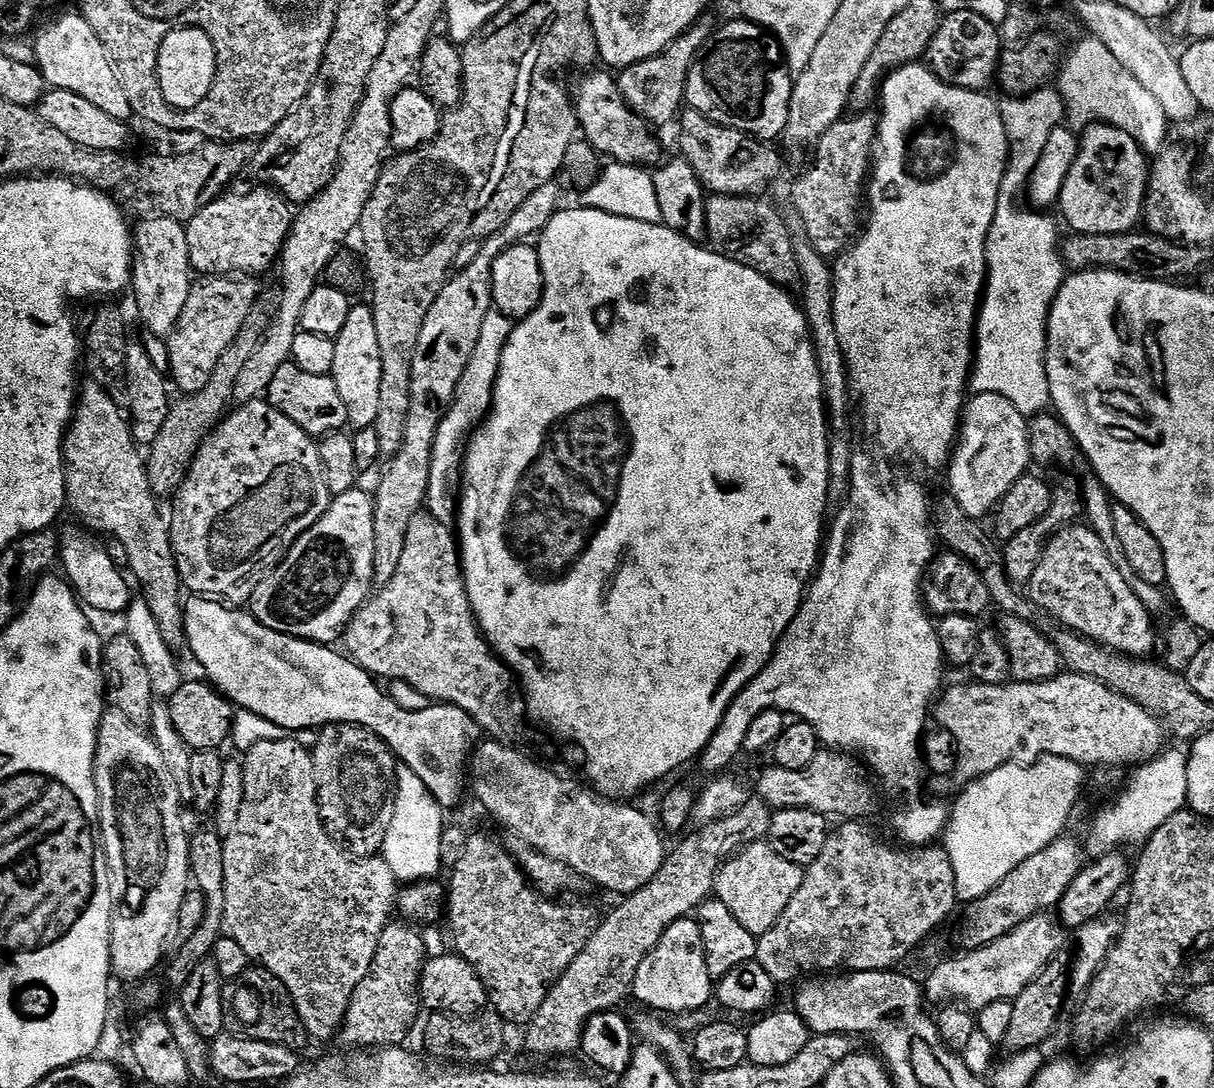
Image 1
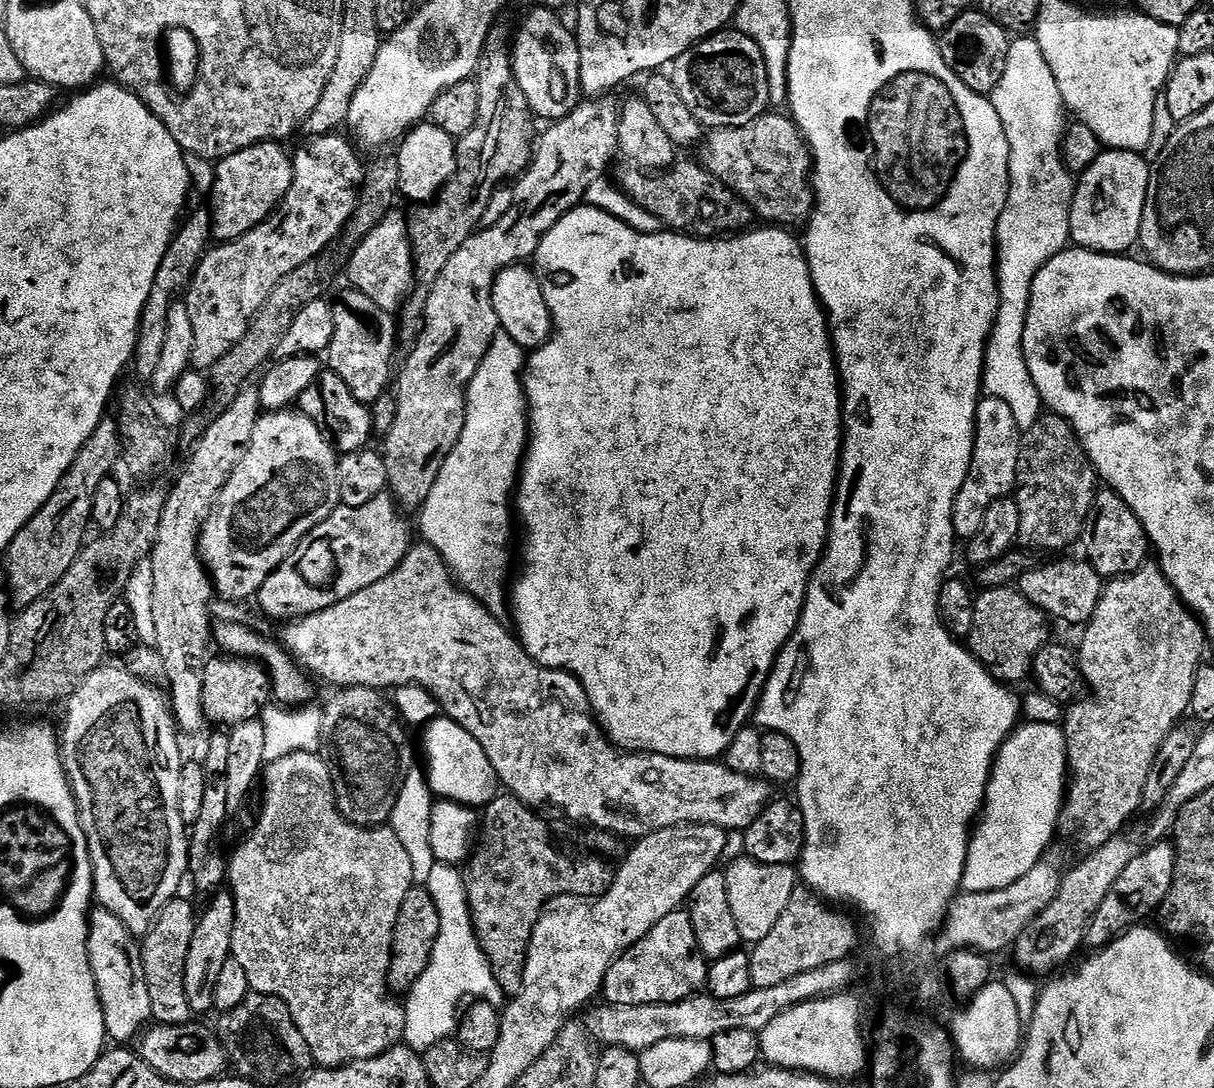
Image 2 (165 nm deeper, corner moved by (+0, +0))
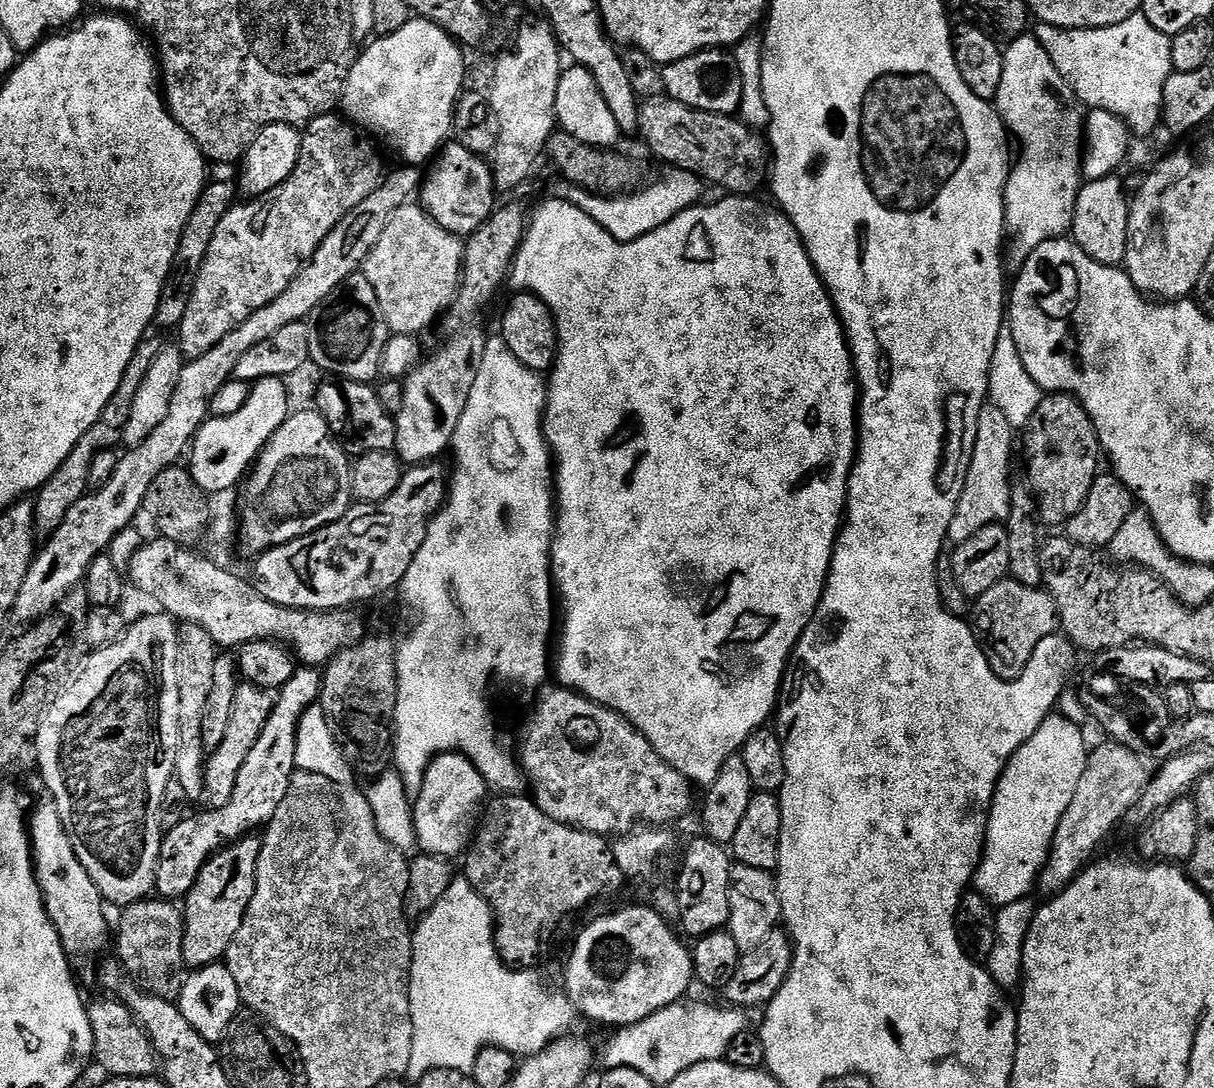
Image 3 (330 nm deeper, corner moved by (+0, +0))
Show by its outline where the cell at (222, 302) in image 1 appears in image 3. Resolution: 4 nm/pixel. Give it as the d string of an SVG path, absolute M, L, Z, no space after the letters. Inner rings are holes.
M325 114L316 117L307 125L303 137L298 166L292 177L266 196L237 203L224 215L222 222L218 222L218 230L214 230L214 242L210 242L210 250L206 250L202 270L196 279L190 306L186 306L186 318L182 318L178 329L178 345L188 360L197 360L206 354L206 350L214 350L222 338L242 326L242 322L262 310L262 306L274 302L274 298L278 298L278 294L290 286L300 269L312 259L318 246L322 246L326 237L340 225L342 218L366 202L366 198L370 198L370 194L374 194L380 184L382 171L380 156L375 148L377 145L343 115Z

